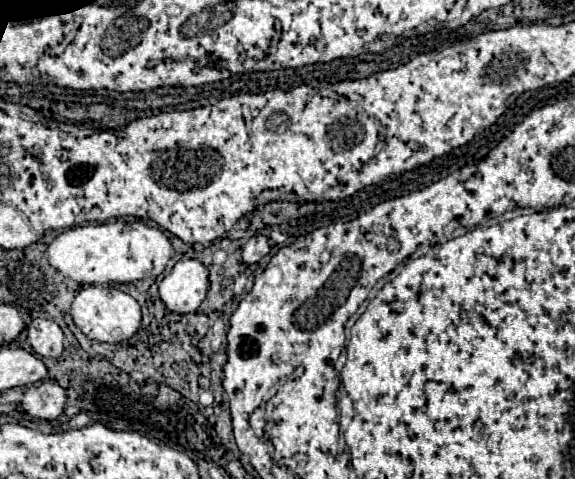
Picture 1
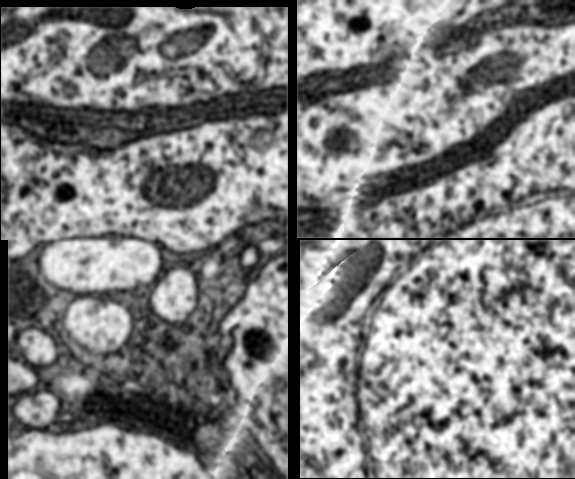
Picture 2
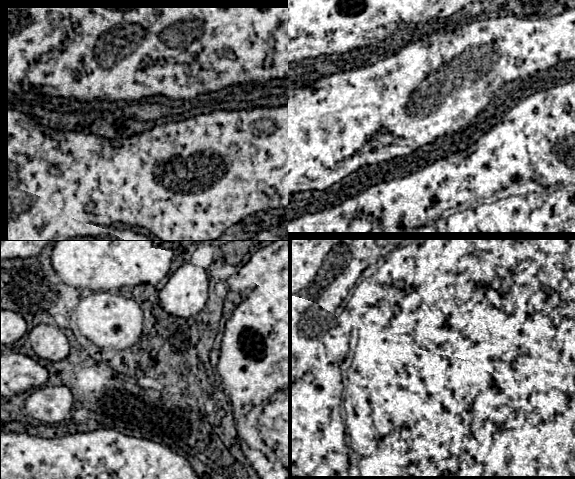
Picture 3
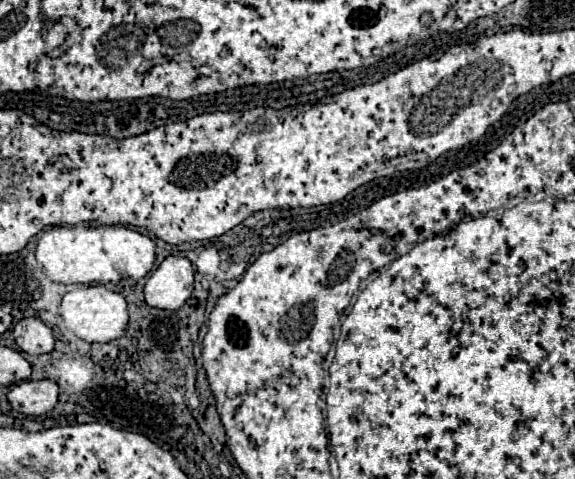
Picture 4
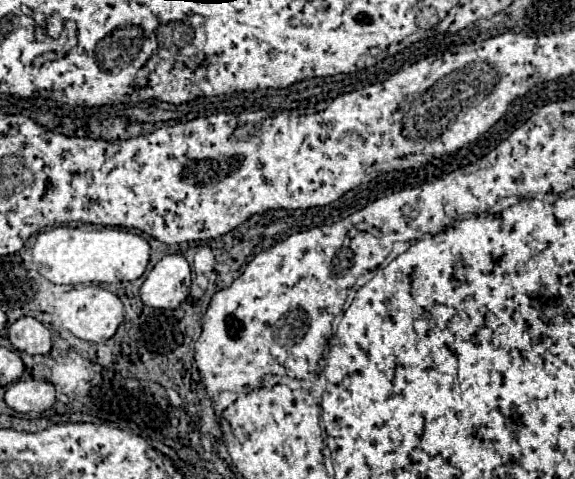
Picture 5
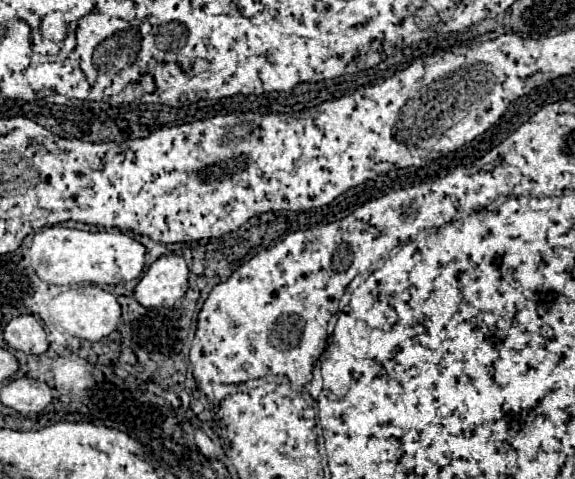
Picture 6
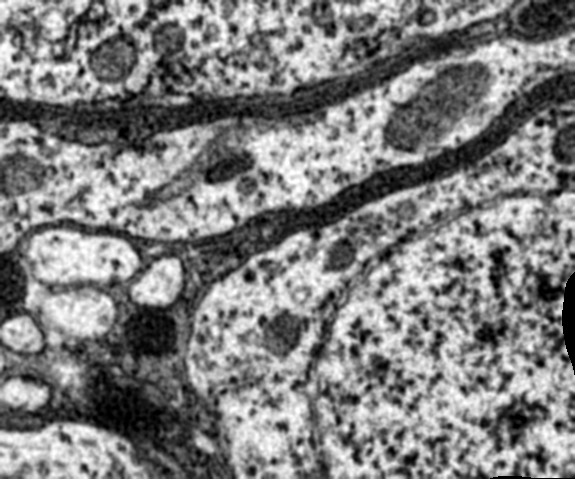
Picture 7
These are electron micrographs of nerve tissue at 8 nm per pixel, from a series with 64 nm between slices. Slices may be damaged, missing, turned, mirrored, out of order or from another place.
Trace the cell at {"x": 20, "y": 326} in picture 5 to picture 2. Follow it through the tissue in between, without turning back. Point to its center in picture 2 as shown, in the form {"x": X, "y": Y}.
{"x": 39, "y": 349}

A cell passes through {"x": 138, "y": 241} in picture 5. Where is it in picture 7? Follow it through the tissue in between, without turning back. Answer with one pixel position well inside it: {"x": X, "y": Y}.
{"x": 60, "y": 256}

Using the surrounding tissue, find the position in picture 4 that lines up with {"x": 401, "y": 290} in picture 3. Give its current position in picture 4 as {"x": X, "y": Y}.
{"x": 407, "y": 298}

